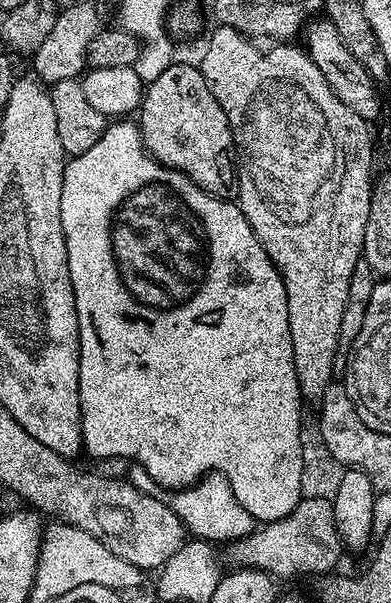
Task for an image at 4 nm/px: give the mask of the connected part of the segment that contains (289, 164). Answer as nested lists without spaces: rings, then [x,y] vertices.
[[[216,26],[212,33],[207,48],[203,51],[203,63],[201,70],[213,97],[217,97],[217,105],[225,109],[225,117],[229,117],[231,132],[235,134],[235,146],[237,148],[237,209],[245,213],[257,241],[265,249],[265,253],[273,261],[273,265],[279,270],[283,278],[287,304],[289,305],[289,333],[293,341],[293,365],[299,382],[299,392],[304,400],[318,400],[327,386],[336,378],[335,358],[341,355],[339,350],[339,338],[341,337],[341,316],[345,314],[345,305],[349,301],[349,281],[353,277],[353,269],[361,262],[363,253],[363,238],[365,237],[365,225],[371,208],[371,192],[373,190],[373,178],[371,179],[371,131],[368,120],[361,118],[349,105],[345,105],[329,89],[325,77],[321,77],[321,69],[313,65],[311,56],[302,46],[291,47],[290,42],[283,41],[278,45],[271,45],[268,51],[258,51],[252,40],[232,27]]]

